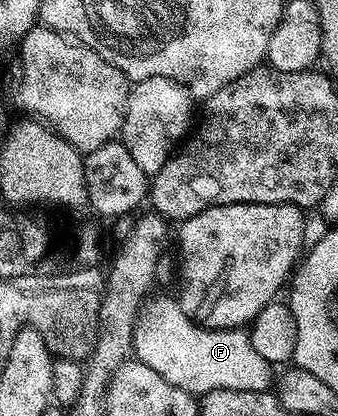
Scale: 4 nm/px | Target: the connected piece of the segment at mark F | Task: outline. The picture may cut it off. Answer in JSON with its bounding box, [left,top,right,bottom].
[133,298,274,397]

